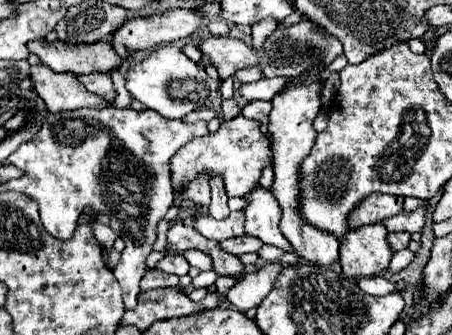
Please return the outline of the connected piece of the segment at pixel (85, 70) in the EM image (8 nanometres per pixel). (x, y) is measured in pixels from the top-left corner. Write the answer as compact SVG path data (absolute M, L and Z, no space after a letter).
M34 40L28 50L40 58L42 64L50 66L56 72L72 72L72 74L94 74L94 72L110 72L120 68L126 60L116 54L110 42L94 42L94 44L66 44L66 42L48 42Z

